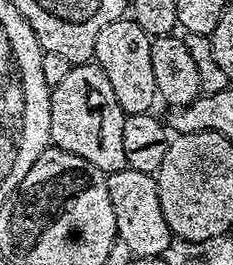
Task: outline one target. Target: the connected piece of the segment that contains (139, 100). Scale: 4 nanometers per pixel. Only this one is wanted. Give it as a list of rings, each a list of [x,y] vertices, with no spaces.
[[[123,17],[112,21],[112,25],[104,25],[96,37],[96,49],[94,59],[98,68],[108,77],[112,85],[112,93],[116,93],[116,101],[120,101],[122,114],[144,115],[151,110],[156,103],[158,90],[156,89],[156,77],[152,73],[152,49],[150,48],[151,36],[136,25],[133,18]]]

